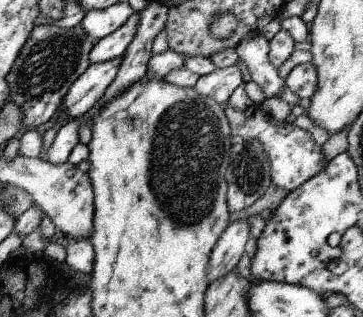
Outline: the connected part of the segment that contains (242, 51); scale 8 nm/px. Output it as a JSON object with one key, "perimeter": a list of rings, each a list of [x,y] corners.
{"perimeter":[[[256,32],[253,37],[239,41],[234,51],[237,53],[238,60],[245,64],[249,79],[261,89],[263,97],[279,98],[284,80],[278,76],[277,67],[269,63],[268,39]]]}

